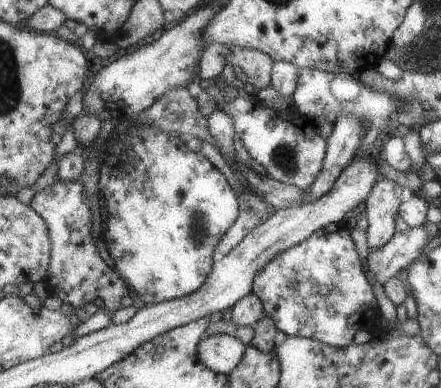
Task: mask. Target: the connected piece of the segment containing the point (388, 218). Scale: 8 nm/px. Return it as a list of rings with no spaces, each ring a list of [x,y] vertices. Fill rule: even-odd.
[[[385,177],[375,182],[374,188],[363,205],[368,220],[367,242],[371,250],[383,247],[396,234],[396,220],[400,207],[408,198],[407,190]]]

